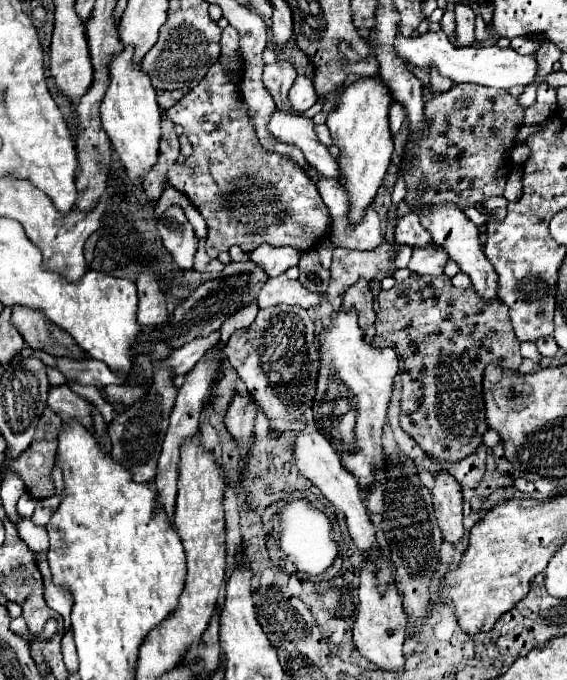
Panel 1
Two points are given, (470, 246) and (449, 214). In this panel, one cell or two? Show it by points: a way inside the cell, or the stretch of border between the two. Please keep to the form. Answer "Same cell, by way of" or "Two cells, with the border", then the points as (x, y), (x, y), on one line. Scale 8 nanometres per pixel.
Same cell, by way of (457, 233)

